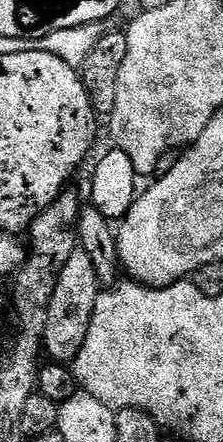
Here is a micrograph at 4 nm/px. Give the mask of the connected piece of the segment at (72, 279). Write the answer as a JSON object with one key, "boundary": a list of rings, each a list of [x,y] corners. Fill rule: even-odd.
{"boundary":[[[75,248],[56,280],[56,288],[52,291],[52,304],[48,304],[44,350],[53,361],[59,364],[73,363],[84,344],[84,336],[88,334],[88,324],[96,308],[99,293],[100,283],[92,268],[92,260],[88,260],[88,252]]]}

